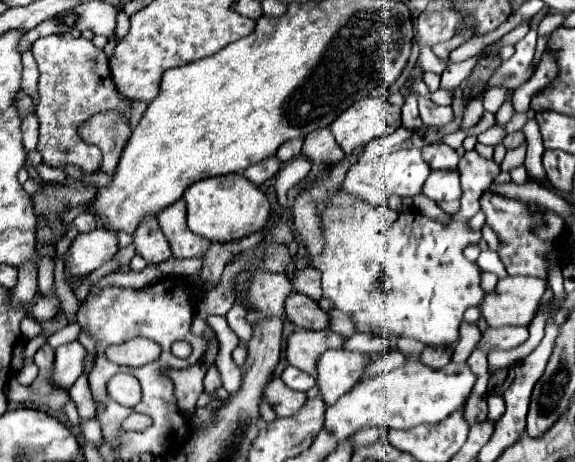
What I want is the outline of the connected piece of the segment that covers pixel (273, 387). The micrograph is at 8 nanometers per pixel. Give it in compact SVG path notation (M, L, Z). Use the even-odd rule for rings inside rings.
M273 378L265 388L265 400L277 416L293 416L303 406L307 396L297 390L287 390L281 378Z

